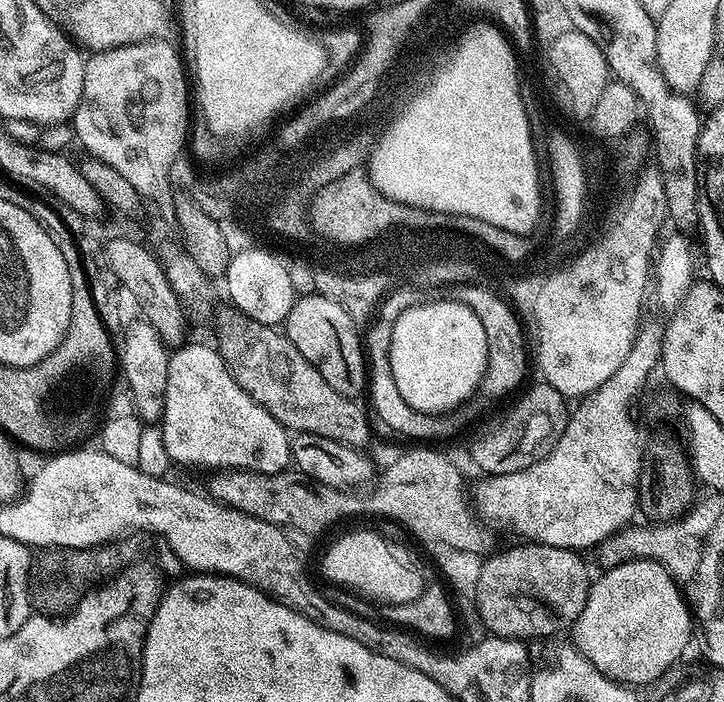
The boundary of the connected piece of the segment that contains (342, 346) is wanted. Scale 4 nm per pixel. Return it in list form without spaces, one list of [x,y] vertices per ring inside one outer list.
[[[315,294],[299,297],[284,319],[282,331],[298,354],[302,354],[302,358],[306,358],[306,362],[310,362],[310,366],[314,366],[314,370],[318,370],[338,394],[356,398],[359,392],[361,395],[365,391],[366,352],[362,347],[362,336],[356,333],[359,332],[357,324],[342,306],[338,306],[338,302],[330,302],[330,298]]]

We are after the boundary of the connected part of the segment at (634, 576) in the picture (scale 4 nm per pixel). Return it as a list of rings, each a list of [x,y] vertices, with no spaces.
[[[631,560],[601,573],[593,579],[586,606],[570,629],[571,643],[600,673],[617,684],[652,686],[670,666],[681,663],[680,655],[687,650],[692,636],[694,640],[694,617],[684,593],[671,574],[653,560]]]

